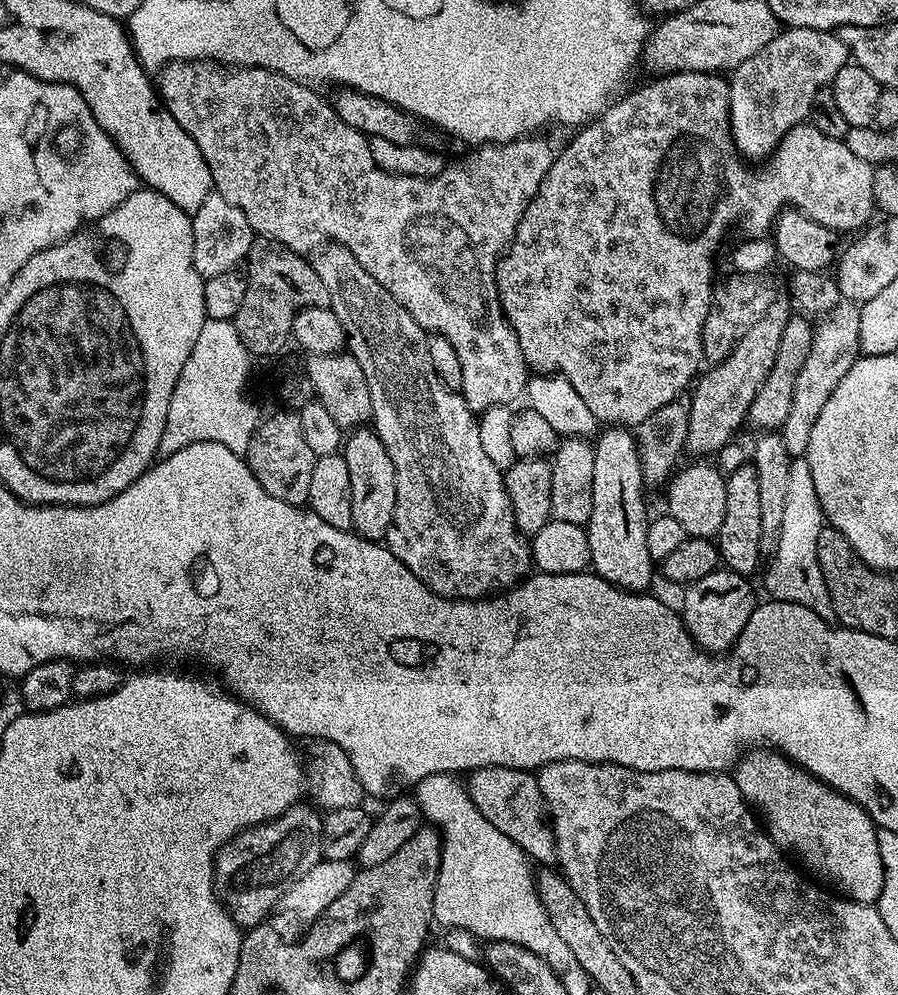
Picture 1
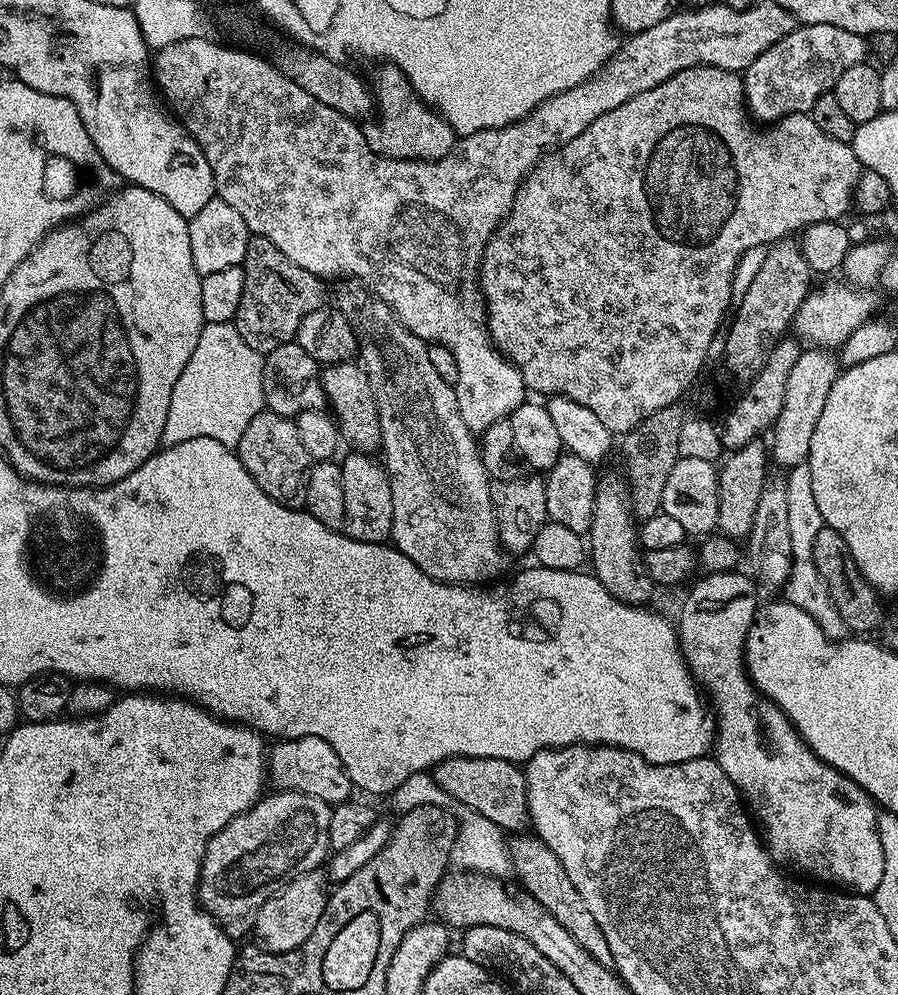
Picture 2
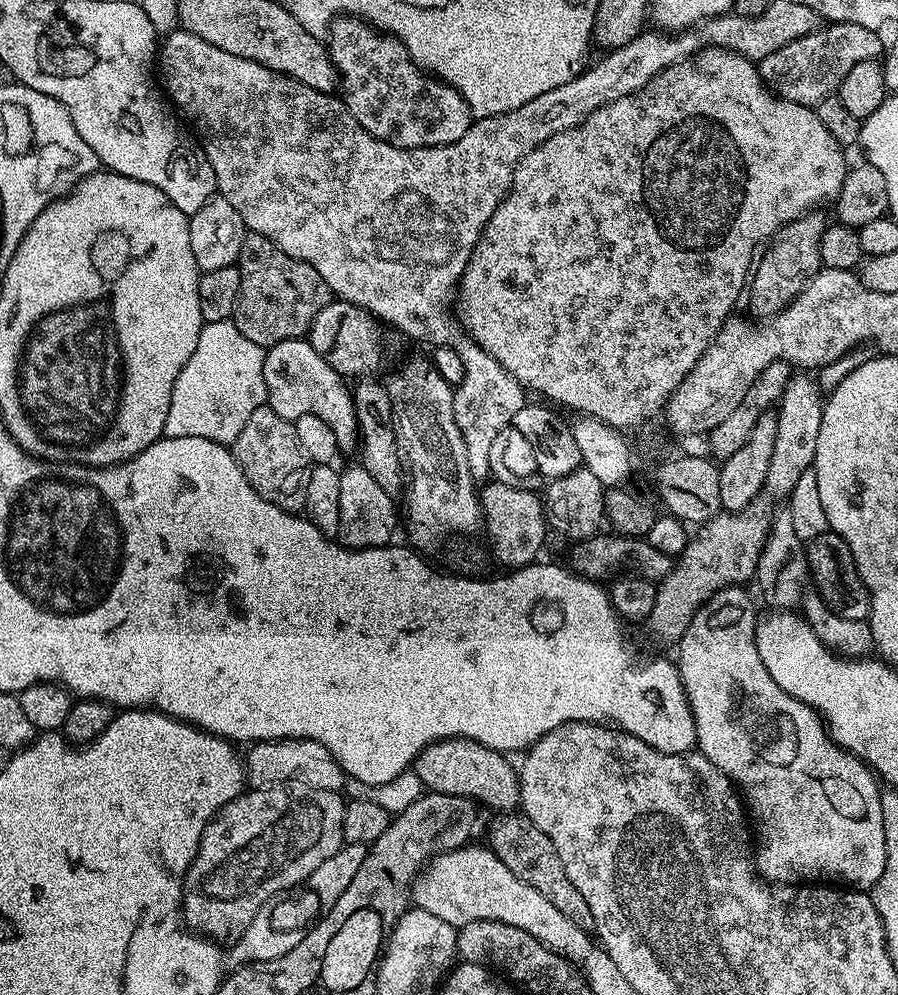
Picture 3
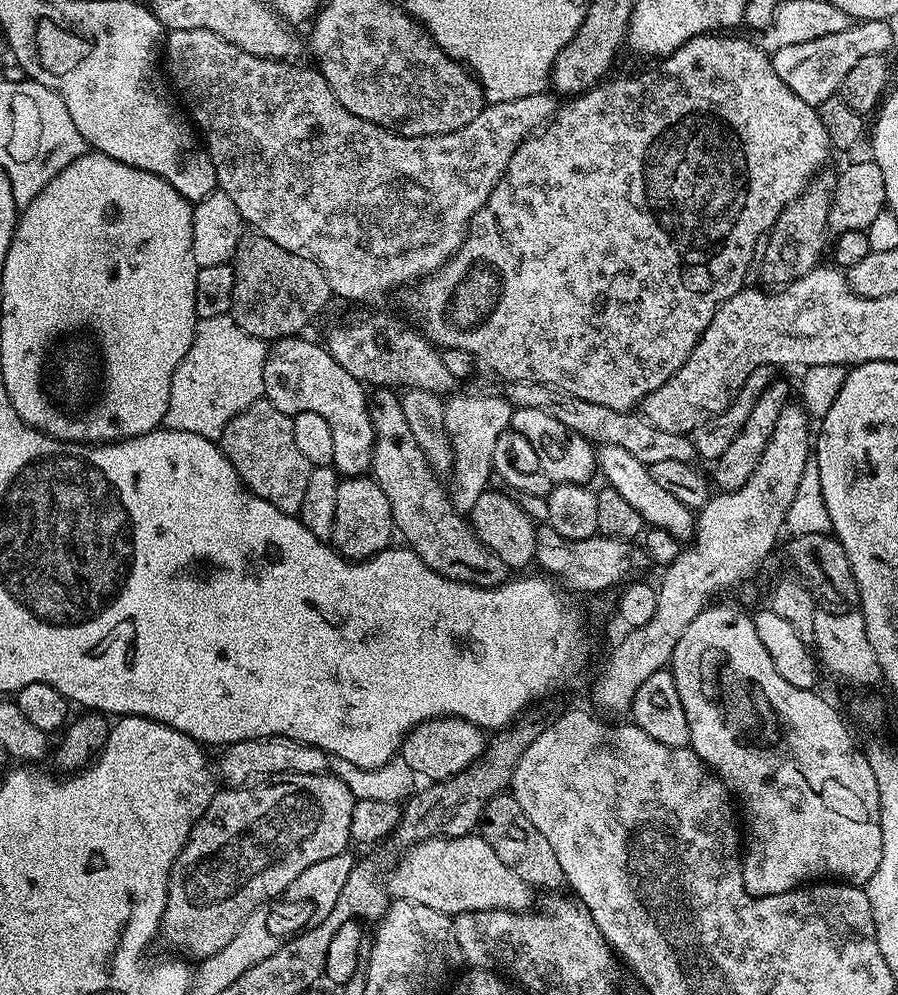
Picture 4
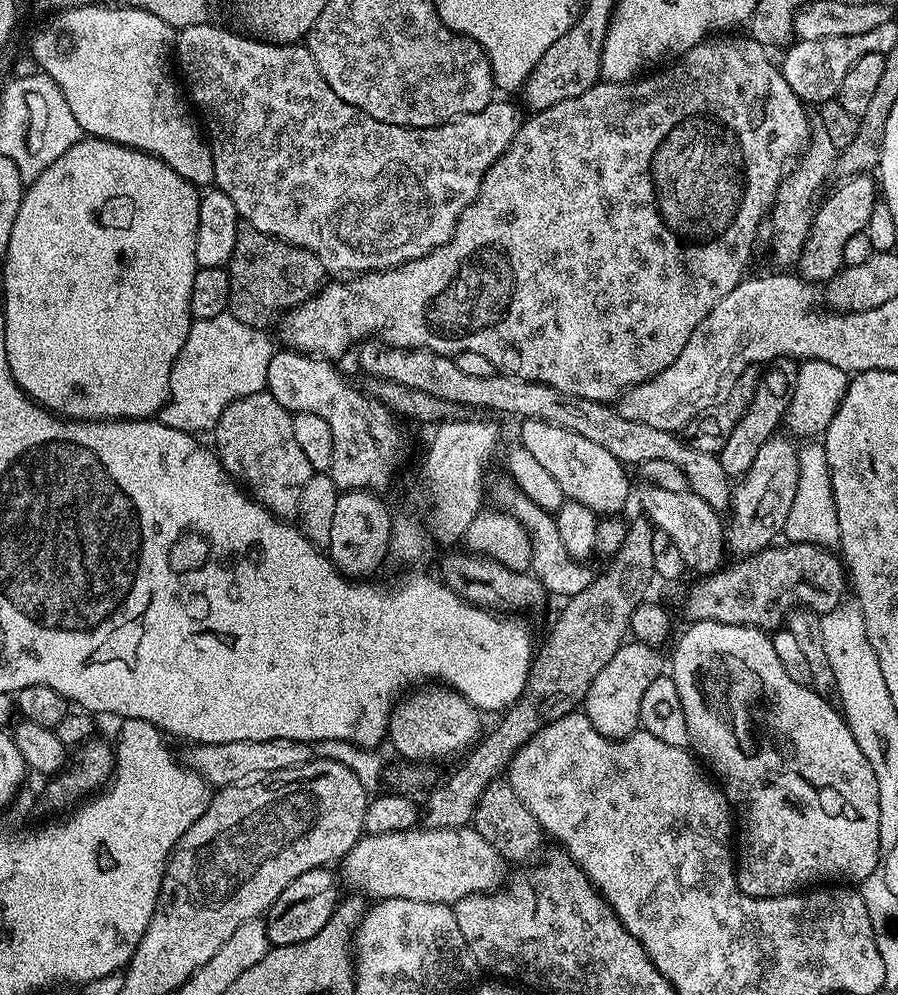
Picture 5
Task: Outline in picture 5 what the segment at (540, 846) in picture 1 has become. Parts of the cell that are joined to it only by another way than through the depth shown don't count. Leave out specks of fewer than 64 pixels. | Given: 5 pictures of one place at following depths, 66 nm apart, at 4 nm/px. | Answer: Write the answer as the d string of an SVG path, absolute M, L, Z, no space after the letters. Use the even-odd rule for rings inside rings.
M428 687L432 688L426 689L425 692L409 691L393 708L388 719L387 743L392 743L393 750L398 755L405 756L408 759L405 761L408 762L444 760L447 756L456 755L459 757L467 753L482 736L480 709L472 707L466 697L461 692L455 692L453 688Z

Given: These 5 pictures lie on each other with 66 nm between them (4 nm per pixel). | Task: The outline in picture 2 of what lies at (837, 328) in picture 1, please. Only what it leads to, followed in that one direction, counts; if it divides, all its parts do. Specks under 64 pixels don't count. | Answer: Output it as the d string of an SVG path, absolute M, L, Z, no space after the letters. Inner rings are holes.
M808 346L801 351L798 363L790 373L786 382L786 399L782 402L782 414L778 414L775 424L770 429L770 456L784 467L784 470L797 468L805 463L810 454L810 442L814 430L818 427L818 417L826 406L826 398L830 395L830 386L834 386L837 376L842 371L835 351Z

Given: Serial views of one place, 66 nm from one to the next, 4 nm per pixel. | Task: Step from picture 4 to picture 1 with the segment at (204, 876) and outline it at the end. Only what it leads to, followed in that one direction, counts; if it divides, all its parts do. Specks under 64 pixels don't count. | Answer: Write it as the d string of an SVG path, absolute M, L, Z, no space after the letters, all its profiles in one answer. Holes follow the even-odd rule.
M297 802L278 818L264 824L253 824L220 847L220 853L216 855L212 887L220 903L231 913L232 921L241 930L265 923L284 891L298 882L298 878L302 878L310 866L322 859L322 816L315 807L312 808L307 808L304 802Z

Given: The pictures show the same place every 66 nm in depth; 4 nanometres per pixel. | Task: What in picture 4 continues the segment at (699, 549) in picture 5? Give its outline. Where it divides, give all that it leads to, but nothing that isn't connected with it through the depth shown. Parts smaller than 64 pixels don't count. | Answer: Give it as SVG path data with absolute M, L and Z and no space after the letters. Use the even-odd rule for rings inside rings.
M609 444L599 445L596 451L596 467L599 475L605 476L607 487L617 491L641 515L645 525L666 530L671 536L681 542L691 541L696 534L697 513L687 508L674 494L669 494L662 486L657 486L654 478L650 478L650 470L647 464L638 462L634 454L622 450L620 446Z

